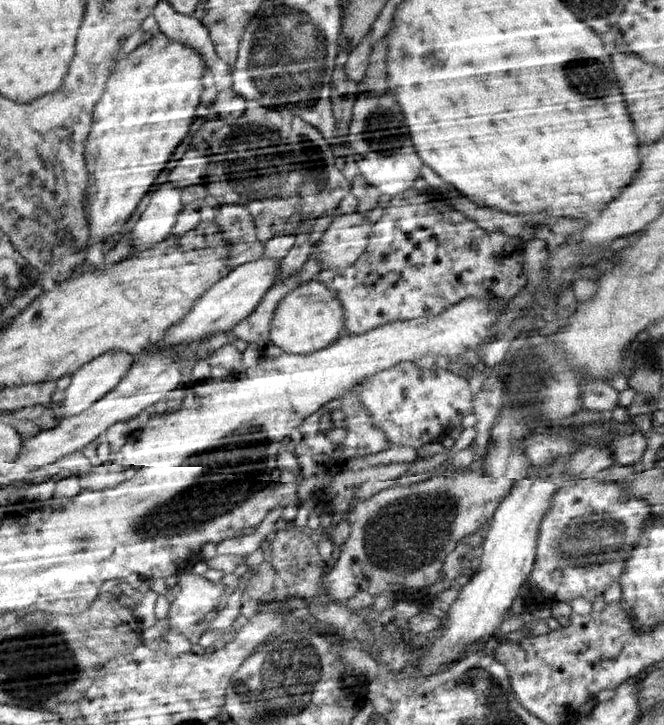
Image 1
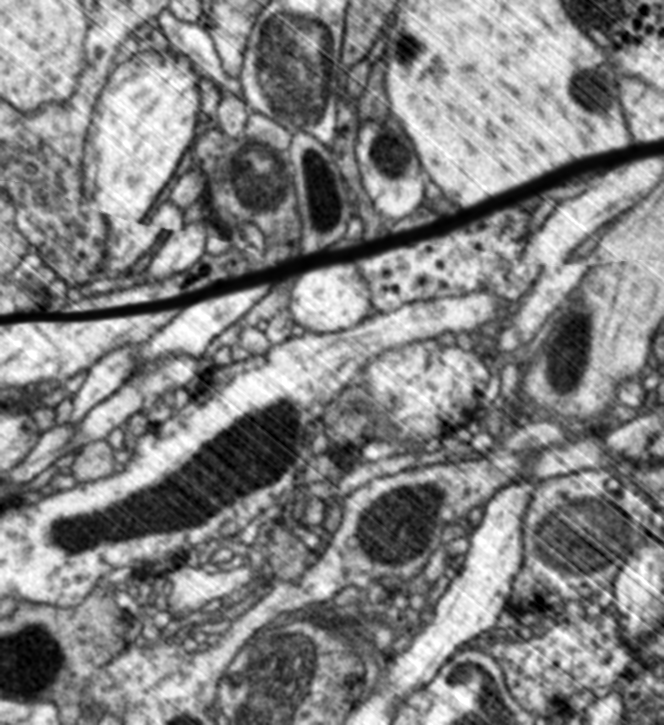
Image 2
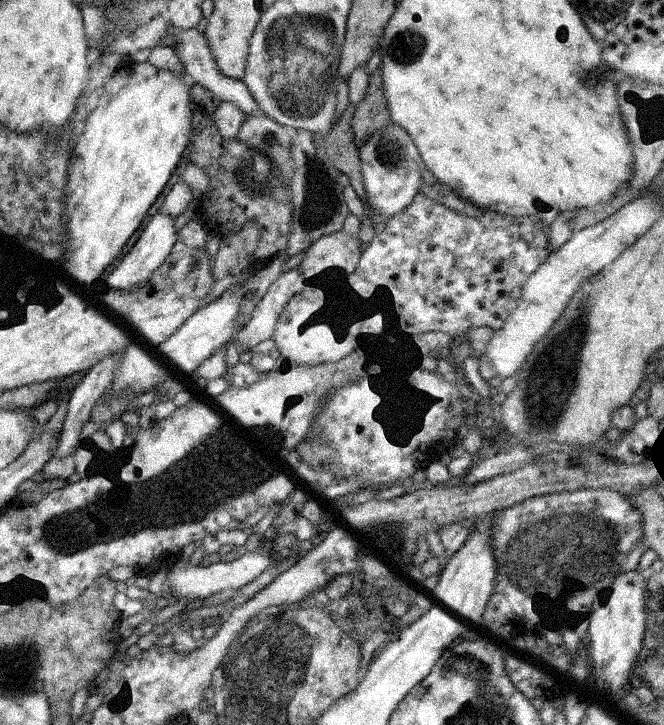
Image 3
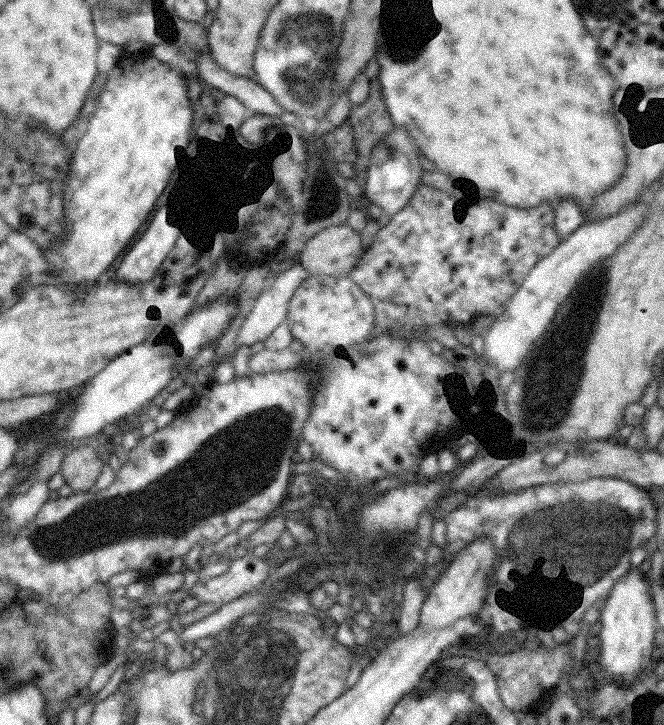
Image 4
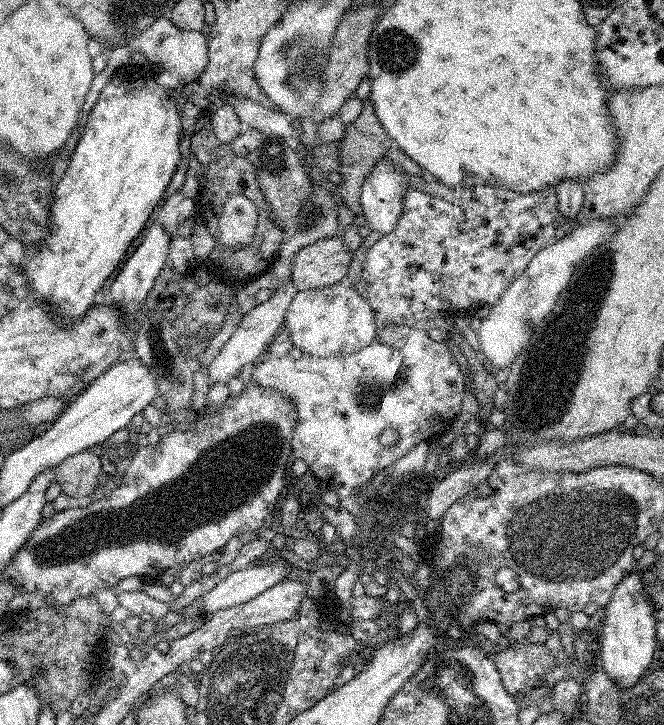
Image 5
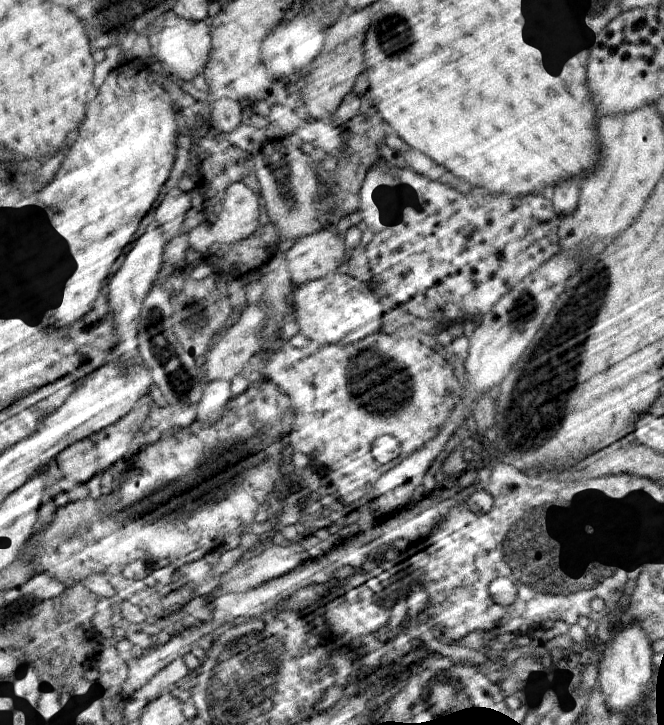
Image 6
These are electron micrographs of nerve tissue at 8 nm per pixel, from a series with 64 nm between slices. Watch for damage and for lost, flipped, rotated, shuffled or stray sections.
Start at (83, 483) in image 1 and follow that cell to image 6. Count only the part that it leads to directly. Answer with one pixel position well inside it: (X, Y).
(77, 462)

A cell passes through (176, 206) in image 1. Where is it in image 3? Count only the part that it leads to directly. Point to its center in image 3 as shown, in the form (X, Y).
(159, 238)

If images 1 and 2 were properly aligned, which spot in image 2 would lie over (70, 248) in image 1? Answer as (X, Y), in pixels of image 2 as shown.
(100, 263)

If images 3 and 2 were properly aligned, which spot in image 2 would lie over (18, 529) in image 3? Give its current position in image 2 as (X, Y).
(20, 530)

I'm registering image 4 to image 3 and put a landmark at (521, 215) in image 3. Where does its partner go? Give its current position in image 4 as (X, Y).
(526, 208)

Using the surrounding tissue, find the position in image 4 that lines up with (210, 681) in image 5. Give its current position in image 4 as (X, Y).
(213, 670)

